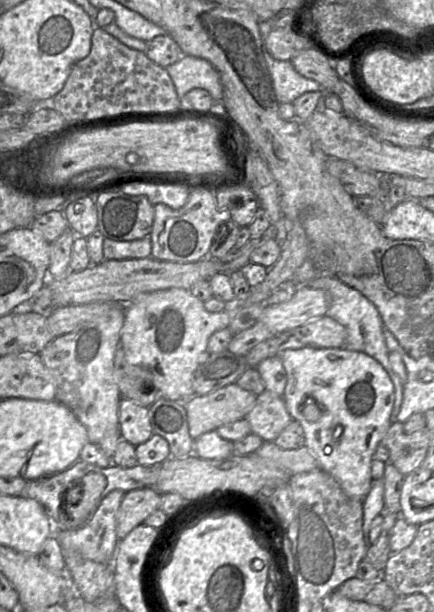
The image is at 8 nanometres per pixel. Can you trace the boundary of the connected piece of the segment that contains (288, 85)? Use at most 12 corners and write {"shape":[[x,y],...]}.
{"shape":[[272,19],[259,22],[264,57],[279,103],[323,90],[299,74],[291,61],[276,60],[265,41]]}

